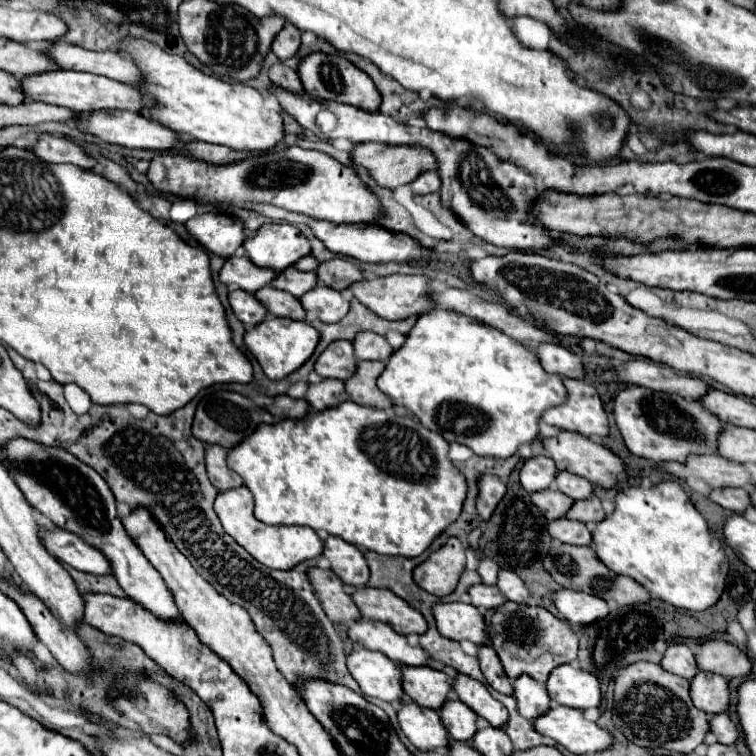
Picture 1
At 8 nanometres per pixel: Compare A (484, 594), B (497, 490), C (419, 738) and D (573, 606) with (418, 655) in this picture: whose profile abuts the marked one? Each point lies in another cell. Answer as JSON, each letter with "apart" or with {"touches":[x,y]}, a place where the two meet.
{"A":"apart","B":"apart","C":"apart","D":"apart"}

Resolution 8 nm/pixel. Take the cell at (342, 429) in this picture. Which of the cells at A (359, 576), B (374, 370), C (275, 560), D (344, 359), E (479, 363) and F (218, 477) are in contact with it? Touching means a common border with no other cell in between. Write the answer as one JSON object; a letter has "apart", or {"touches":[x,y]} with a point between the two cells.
{"A":{"touches":[348,542]},"B":{"touches":[371,406]},"C":{"touches":[273,524]},"D":"apart","E":{"touches":[429,428]},"F":{"touches":[233,470]}}

